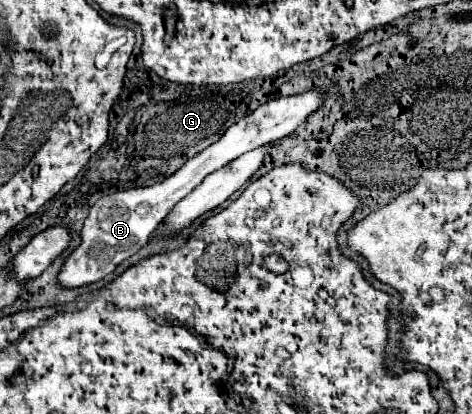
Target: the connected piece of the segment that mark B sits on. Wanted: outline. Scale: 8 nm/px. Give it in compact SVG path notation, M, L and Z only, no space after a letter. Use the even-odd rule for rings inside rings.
M313 89L313 91L291 95L291 97L271 99L267 103L259 105L247 117L239 119L235 125L231 125L221 135L219 141L215 141L213 145L209 145L207 149L203 149L201 153L191 157L175 175L167 177L165 181L155 183L151 187L127 189L127 191L119 191L119 193L101 197L91 207L91 213L83 223L83 229L79 233L81 245L69 255L69 259L65 261L65 265L59 273L61 285L63 287L81 287L81 285L95 283L95 281L103 279L105 275L109 275L121 261L125 261L127 257L137 253L147 243L147 239L157 229L157 225L169 215L171 207L175 207L175 203L179 203L179 199L189 195L195 189L195 185L199 185L211 171L219 171L219 167L225 167L227 163L235 161L239 155L255 149L259 145L293 135L297 131L297 127L303 121L307 121L307 117L313 115L325 103L327 95L329 95L329 89Z

